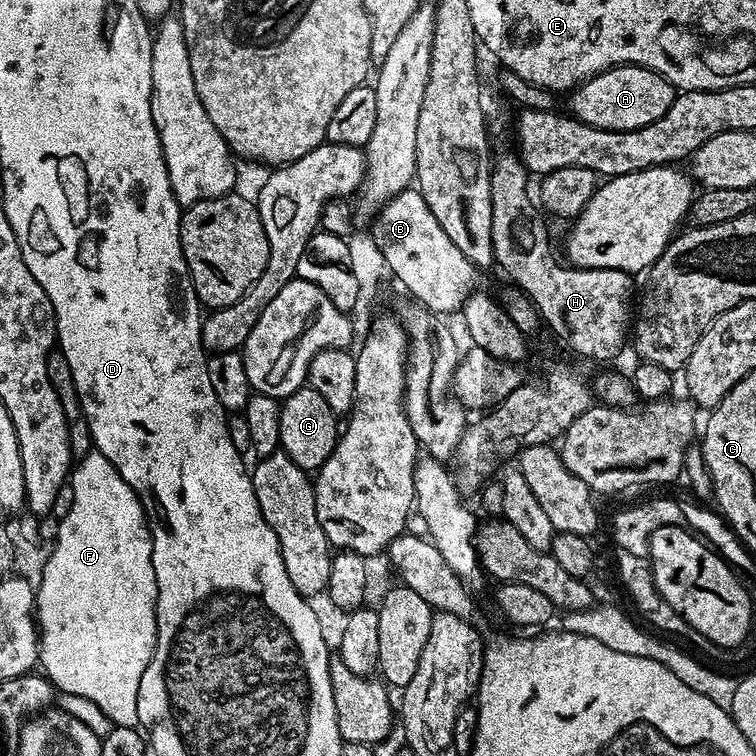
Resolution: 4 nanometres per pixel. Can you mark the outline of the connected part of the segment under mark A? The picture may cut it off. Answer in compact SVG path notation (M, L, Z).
M618 64L571 89L570 112L583 124L602 130L638 130L642 126L650 126L650 122L658 122L658 118L670 110L677 95L678 89L662 74L637 64Z

